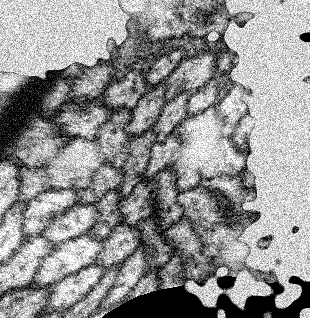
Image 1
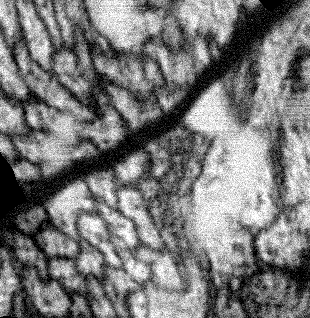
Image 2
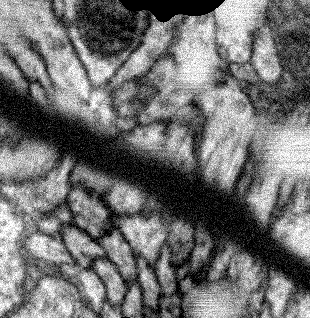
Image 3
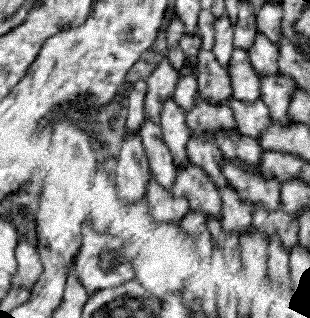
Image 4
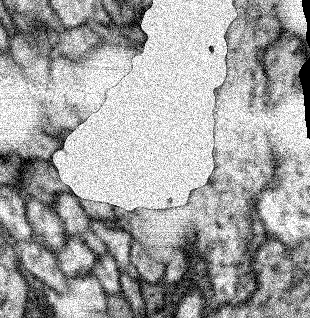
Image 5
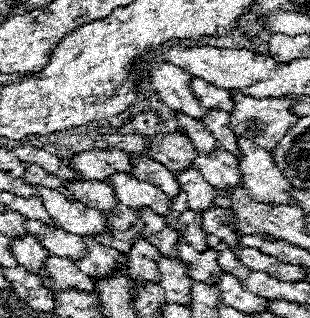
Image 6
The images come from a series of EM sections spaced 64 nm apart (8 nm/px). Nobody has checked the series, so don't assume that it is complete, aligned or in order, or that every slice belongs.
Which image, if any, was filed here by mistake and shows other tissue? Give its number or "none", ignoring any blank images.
none

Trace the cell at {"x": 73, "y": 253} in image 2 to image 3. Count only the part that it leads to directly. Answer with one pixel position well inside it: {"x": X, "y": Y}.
{"x": 117, "y": 291}

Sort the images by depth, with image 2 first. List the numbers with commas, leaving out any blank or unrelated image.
2, 5, 6, 4, 1, 3

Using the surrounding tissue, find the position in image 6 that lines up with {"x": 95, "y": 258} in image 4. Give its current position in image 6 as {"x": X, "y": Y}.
{"x": 253, "y": 112}

